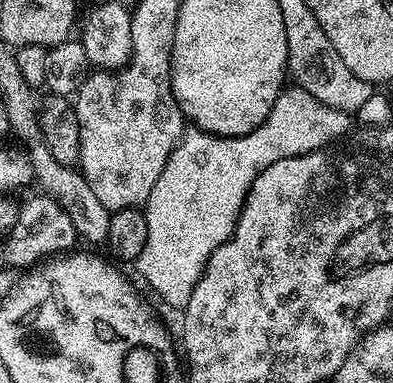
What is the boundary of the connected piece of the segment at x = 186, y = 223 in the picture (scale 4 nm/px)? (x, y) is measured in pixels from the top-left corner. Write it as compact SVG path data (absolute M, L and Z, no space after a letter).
M285 87L281 89L270 115L254 132L245 137L213 137L210 133L199 131L192 131L181 137L172 154L168 156L166 167L162 167L162 175L158 175L154 191L150 191L143 206L146 215L146 247L142 247L142 255L138 255L134 262L134 268L140 272L141 279L166 304L183 307L190 299L198 279L204 274L210 255L219 245L226 243L234 231L236 221L240 218L240 208L244 206L258 174L278 159L297 157L331 146L336 143L332 141L338 140L351 127L352 120L349 114L334 107L326 107L321 101L314 99L310 91L299 87Z

